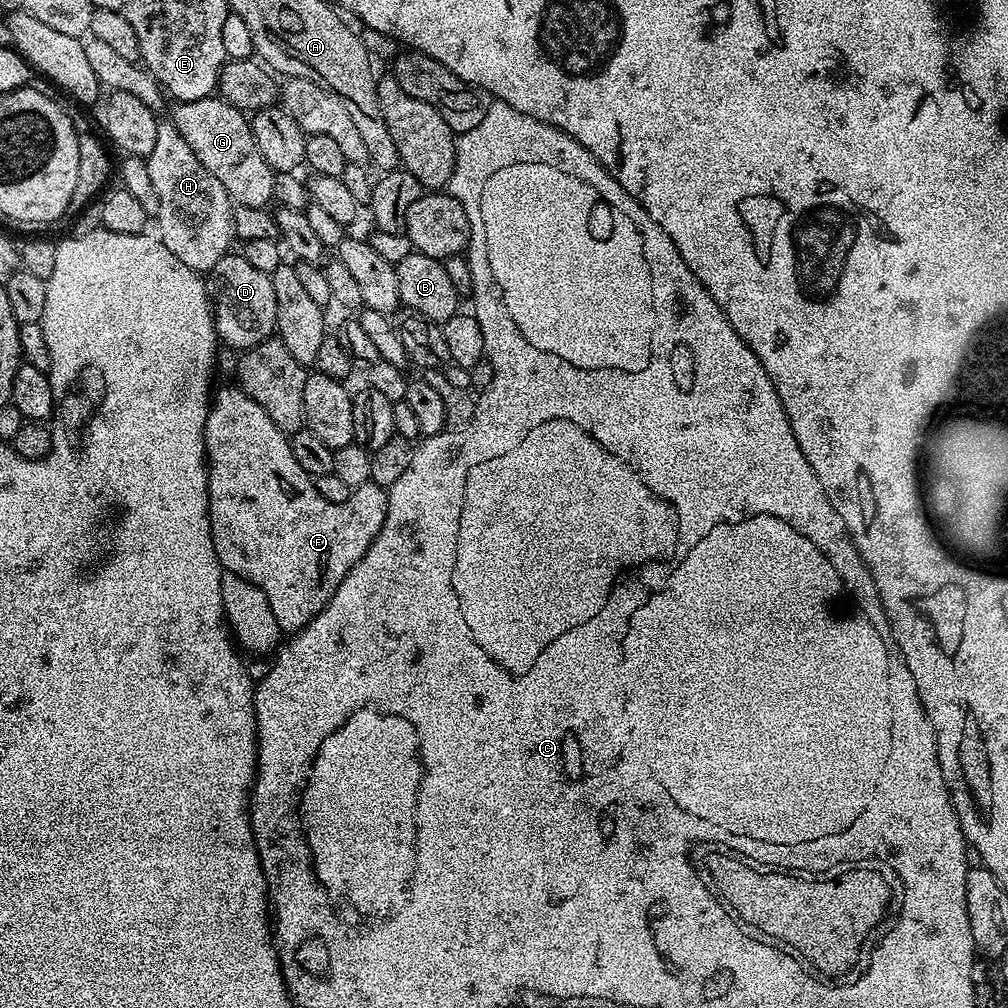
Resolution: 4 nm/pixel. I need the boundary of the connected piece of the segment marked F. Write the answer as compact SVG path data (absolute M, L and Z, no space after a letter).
M239 386L231 387L215 389L214 399L208 405L208 417L204 427L204 454L208 465L208 517L212 527L214 550L216 557L220 559L223 571L240 575L265 592L266 599L270 602L271 609L274 610L274 617L278 620L281 633L295 634L308 625L328 605L328 599L336 593L338 586L346 578L346 574L350 574L354 565L364 557L366 550L382 530L388 509L388 493L385 489L369 482L352 489L350 498L346 498L346 502L341 504L326 502L326 498L318 494L315 479L308 476L306 470L302 470L302 466L298 466L298 461L294 459L294 450L290 450L290 439L285 432L278 430L278 426L270 422L270 414L266 414L266 410L262 410L262 406L254 402L254 398L246 395Z

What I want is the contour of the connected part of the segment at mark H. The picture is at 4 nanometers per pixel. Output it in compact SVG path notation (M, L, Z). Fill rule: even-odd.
M170 120L160 121L154 150L146 157L146 162L150 182L158 195L159 210L154 220L158 222L159 241L181 267L207 273L229 253L229 246L234 242L234 205L222 182L198 162L197 155Z

